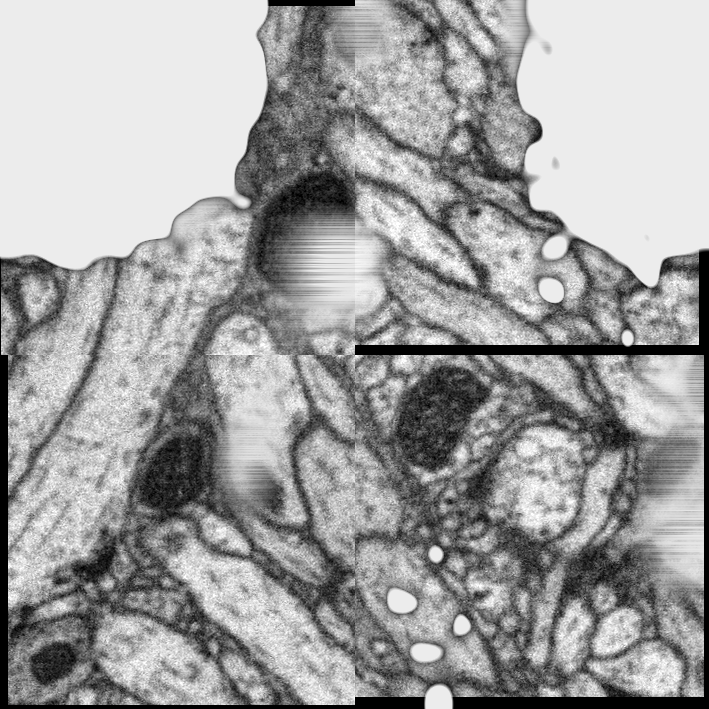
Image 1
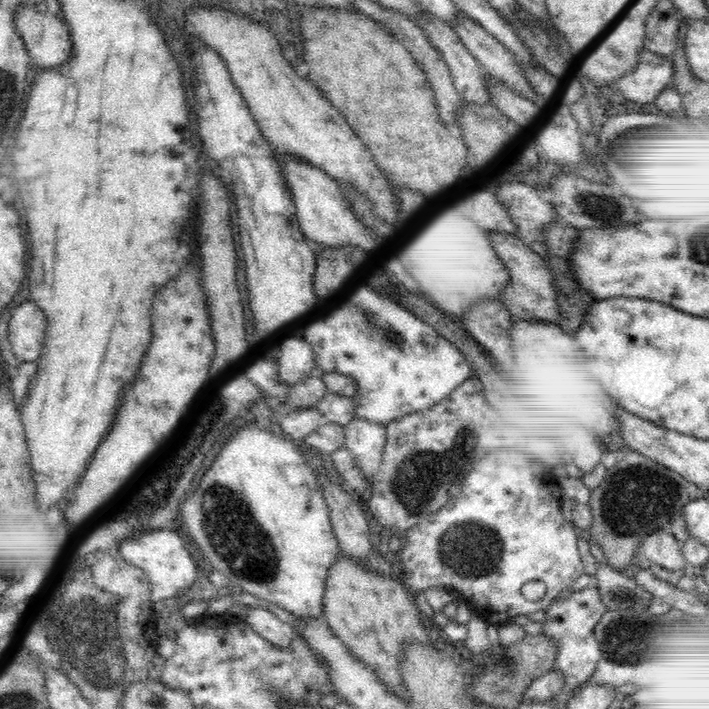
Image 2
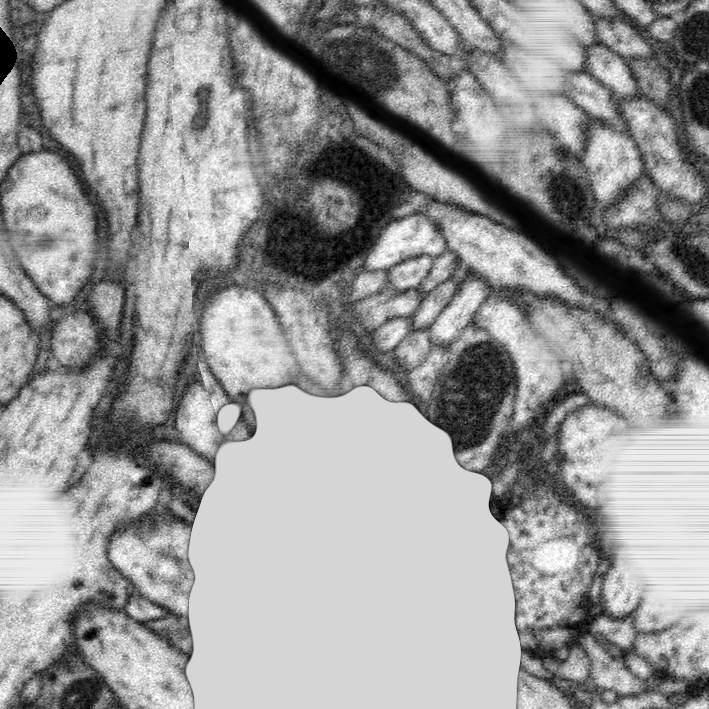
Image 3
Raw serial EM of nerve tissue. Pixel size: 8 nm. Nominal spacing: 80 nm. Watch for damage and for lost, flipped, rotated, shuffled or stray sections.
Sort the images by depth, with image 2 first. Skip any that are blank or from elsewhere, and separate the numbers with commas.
2, 1, 3

